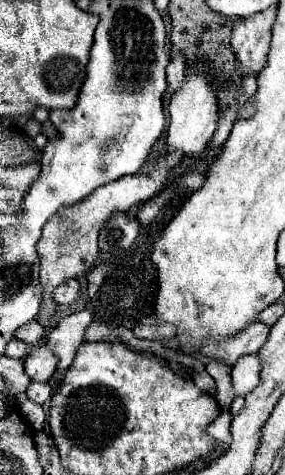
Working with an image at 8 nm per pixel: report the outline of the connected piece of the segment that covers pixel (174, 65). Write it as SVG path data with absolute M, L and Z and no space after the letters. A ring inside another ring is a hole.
M172 54L172 62L168 66L168 92L174 94L174 90L178 90L182 86L184 80L184 56L182 54Z

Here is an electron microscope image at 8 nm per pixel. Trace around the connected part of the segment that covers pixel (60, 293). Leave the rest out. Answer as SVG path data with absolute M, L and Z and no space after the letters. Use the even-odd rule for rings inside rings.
M68 278L66 282L58 284L52 292L52 298L56 304L72 304L80 294L80 284L76 278Z

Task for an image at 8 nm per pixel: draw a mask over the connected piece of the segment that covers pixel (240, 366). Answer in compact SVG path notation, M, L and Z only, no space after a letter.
M246 354L246 356L238 358L238 362L232 366L232 394L234 394L234 398L246 396L258 384L260 368L262 368L260 354Z

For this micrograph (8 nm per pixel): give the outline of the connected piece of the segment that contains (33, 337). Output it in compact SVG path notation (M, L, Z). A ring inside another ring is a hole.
M28 322L26 326L20 326L16 332L16 338L26 342L26 344L38 344L38 340L42 340L44 336L44 328L40 322Z

